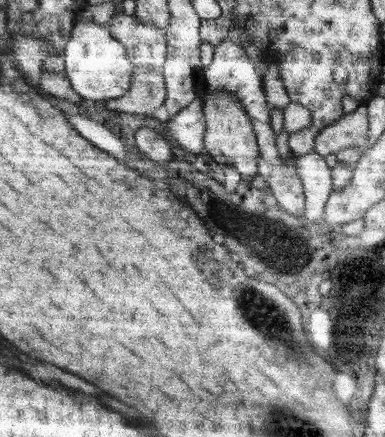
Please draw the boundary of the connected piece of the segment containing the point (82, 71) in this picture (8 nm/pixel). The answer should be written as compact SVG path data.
M81 16L76 20L61 55L65 60L63 74L69 79L73 90L84 99L106 101L119 98L131 86L134 67L125 53L125 47L111 37L108 27L95 24Z

